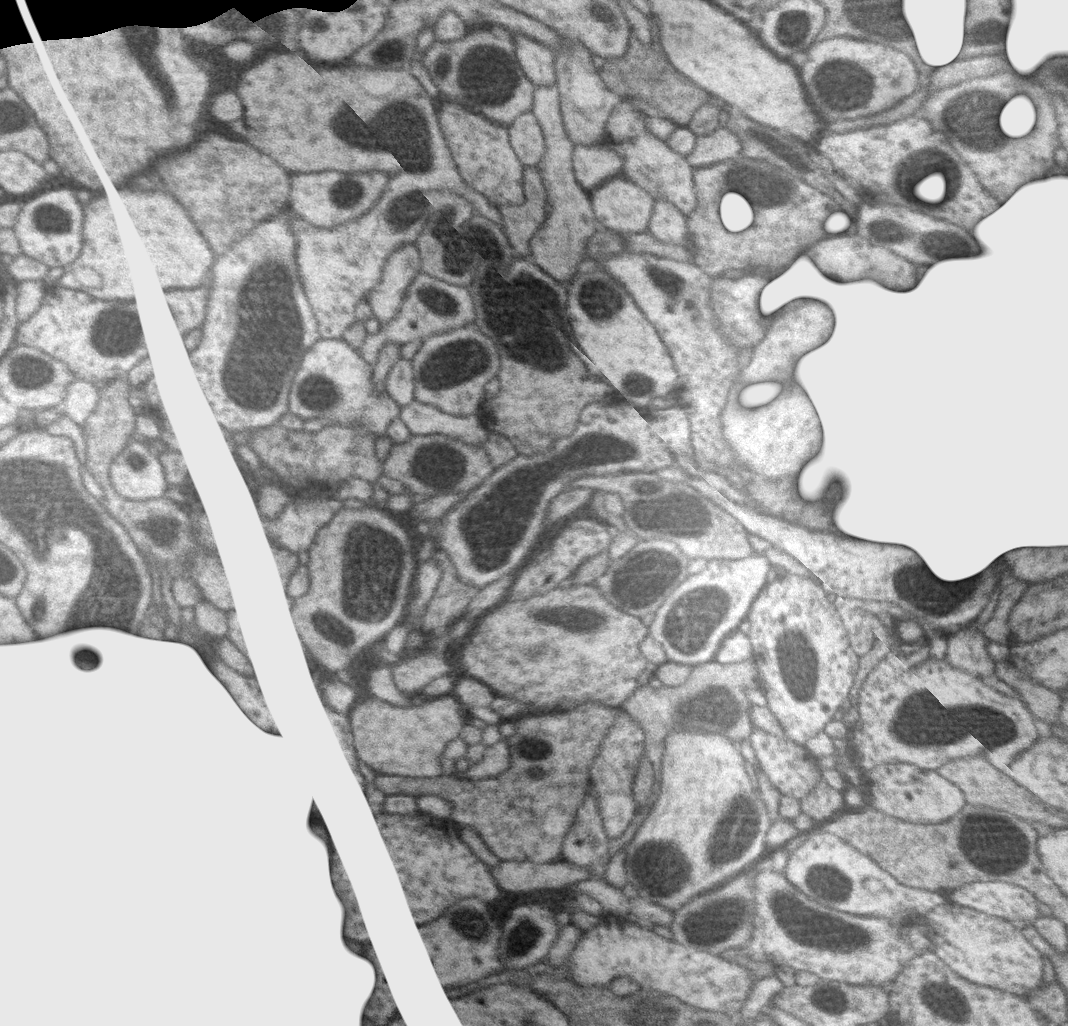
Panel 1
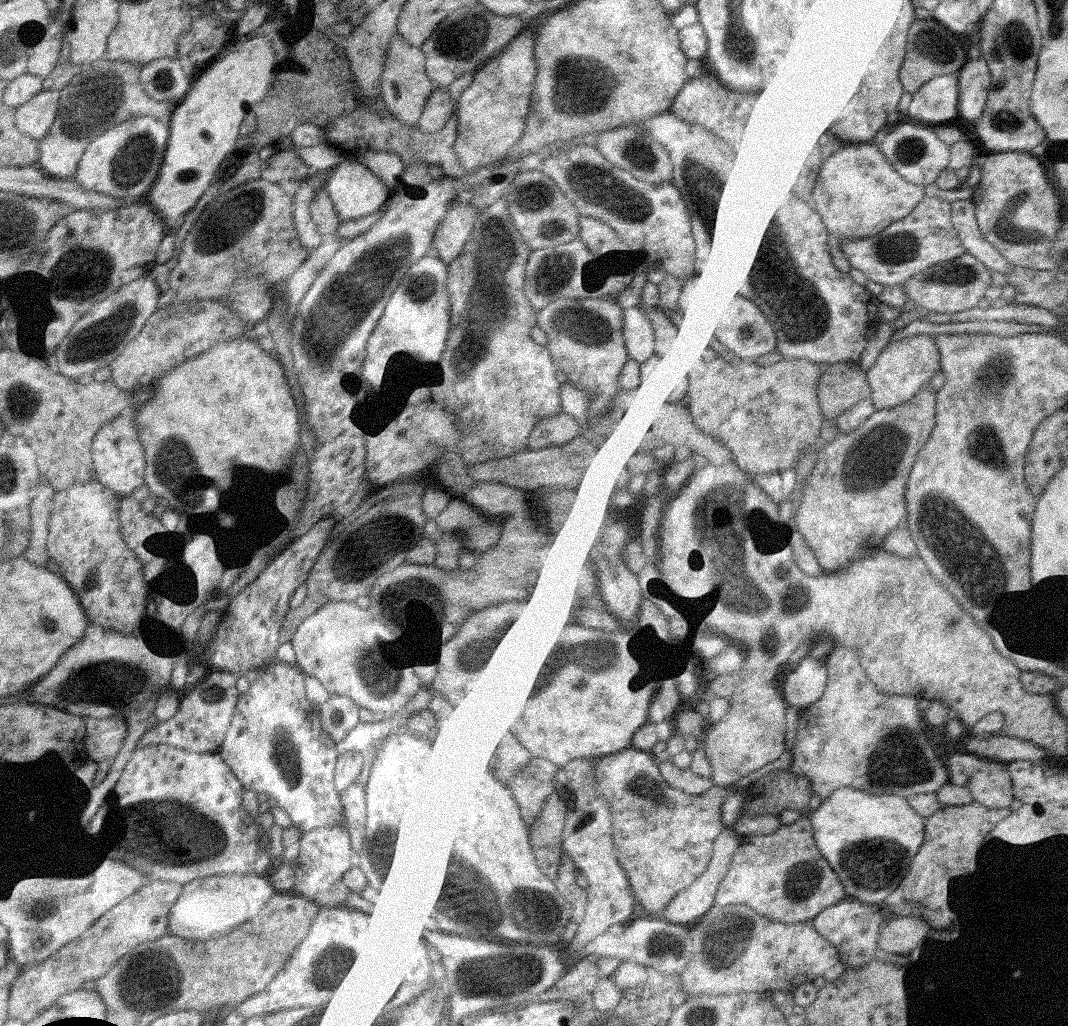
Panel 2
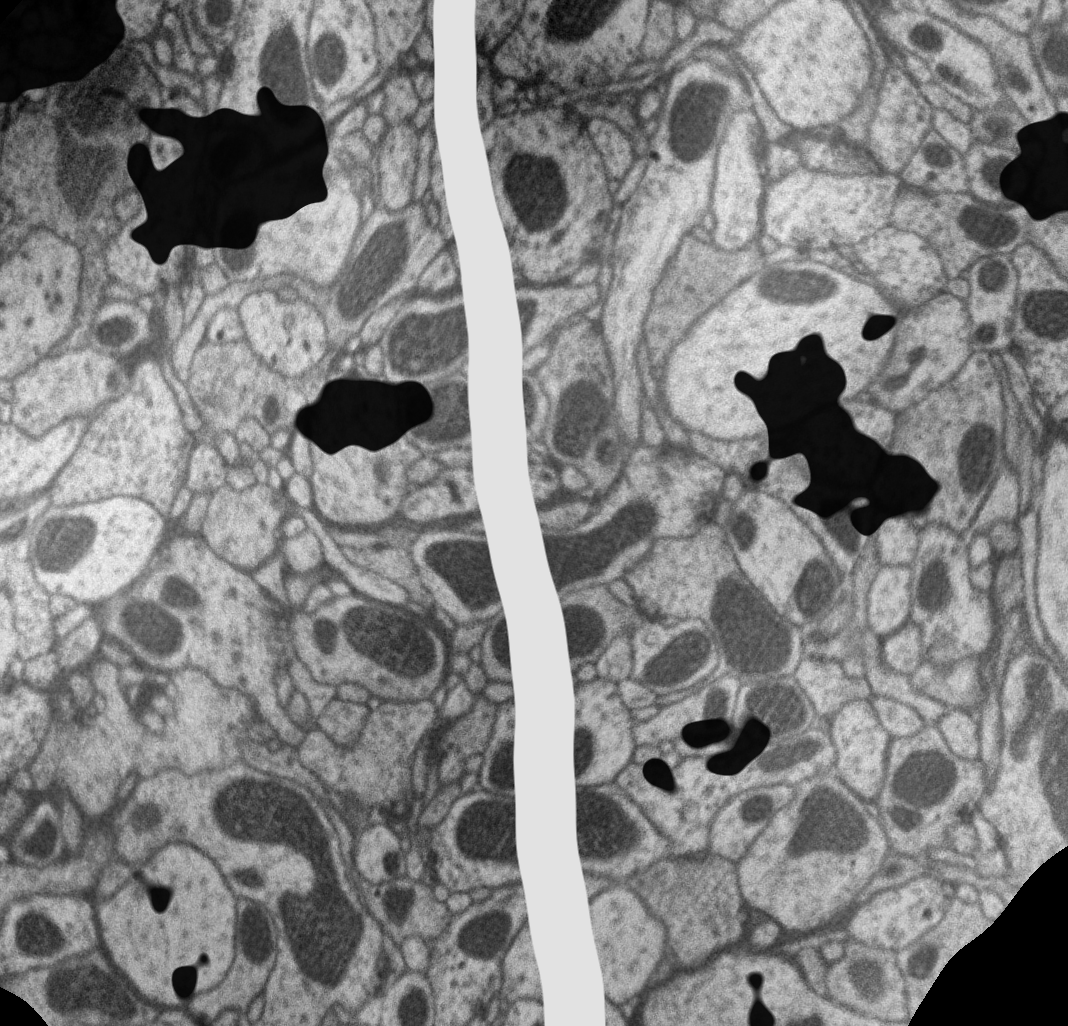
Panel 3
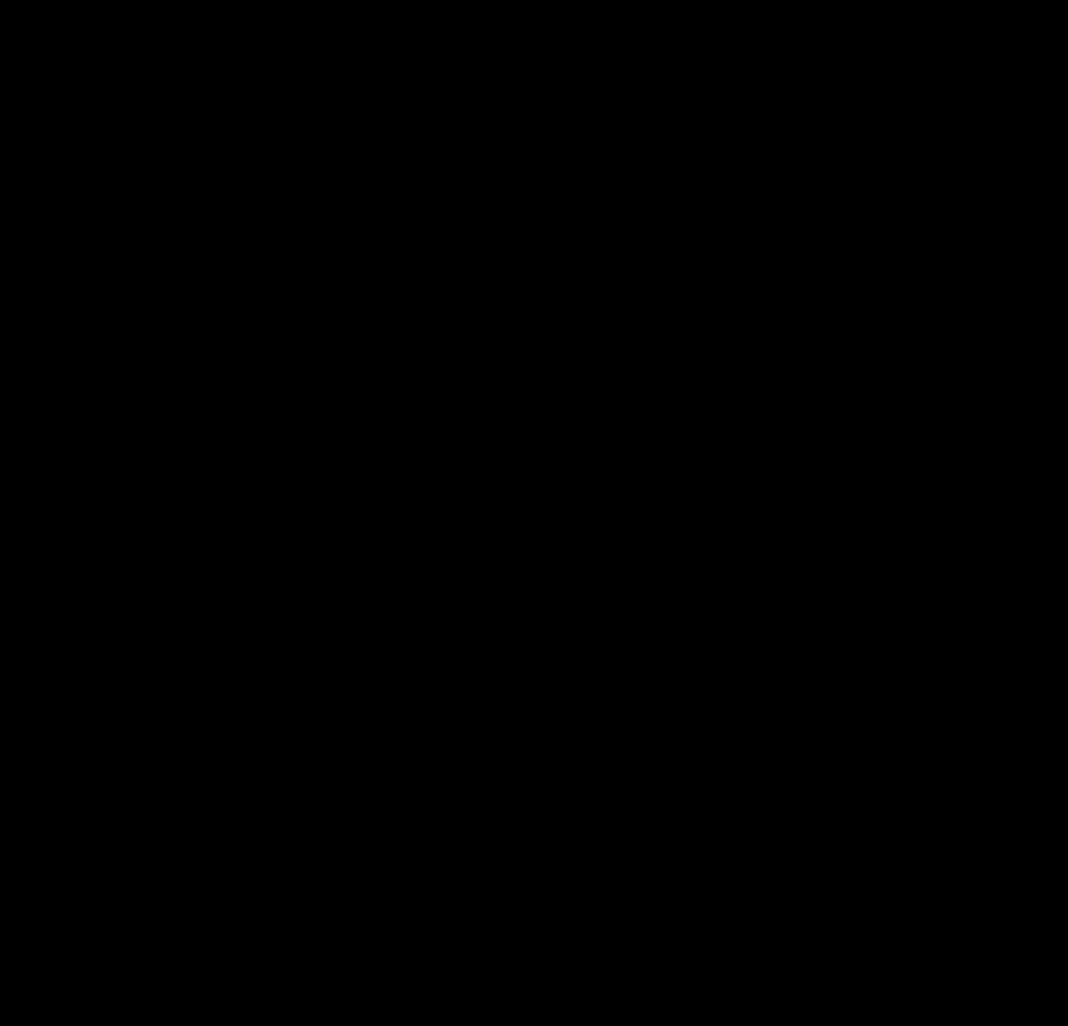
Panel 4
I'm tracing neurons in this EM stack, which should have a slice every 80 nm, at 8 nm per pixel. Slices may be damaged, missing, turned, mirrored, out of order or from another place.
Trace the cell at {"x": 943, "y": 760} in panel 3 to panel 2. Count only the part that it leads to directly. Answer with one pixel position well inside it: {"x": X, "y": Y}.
{"x": 469, "y": 36}

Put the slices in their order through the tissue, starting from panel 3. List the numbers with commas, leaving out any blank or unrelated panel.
3, 1, 2

